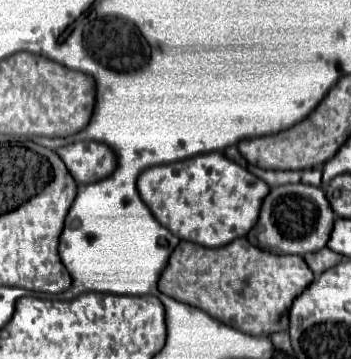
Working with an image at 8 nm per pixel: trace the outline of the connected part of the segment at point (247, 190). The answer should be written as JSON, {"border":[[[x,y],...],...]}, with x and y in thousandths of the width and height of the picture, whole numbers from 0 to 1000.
{"border":[[[584,426],[430,465],[396,487],[390,526],[464,632],[510,666],[578,688],[635,688],[698,660],[726,632],[726,616],[738,616],[749,549],[766,538],[755,504],[647,443],[635,426]]]}

